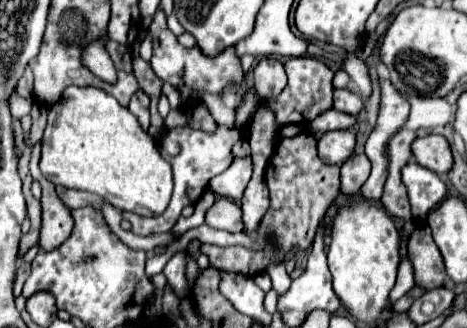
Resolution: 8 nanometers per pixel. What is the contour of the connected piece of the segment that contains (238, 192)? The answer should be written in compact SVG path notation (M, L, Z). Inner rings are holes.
M236 158L228 170L222 174L214 176L210 180L210 190L216 192L222 198L238 202L252 178L252 160L246 158Z

